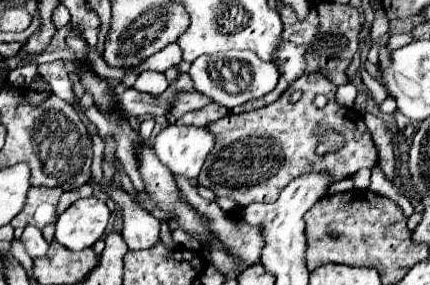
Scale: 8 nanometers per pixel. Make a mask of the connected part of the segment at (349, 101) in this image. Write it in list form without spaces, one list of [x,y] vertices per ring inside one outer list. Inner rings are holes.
[[[347,82],[347,84],[339,86],[335,100],[337,100],[337,104],[339,104],[339,106],[347,106],[347,108],[353,108],[355,96],[357,96],[357,88],[355,88],[351,82]]]

